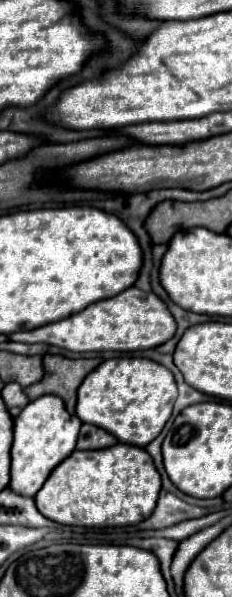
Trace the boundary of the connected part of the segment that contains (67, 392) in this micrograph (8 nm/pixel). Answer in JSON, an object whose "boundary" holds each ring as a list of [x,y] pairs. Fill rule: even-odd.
{"boundary":[[[45,355],[43,357],[45,377],[39,383],[33,383],[23,391],[29,397],[29,401],[45,393],[63,397],[67,411],[75,413],[77,387],[81,385],[85,375],[91,373],[99,363],[101,359],[67,359],[63,355]]]}

